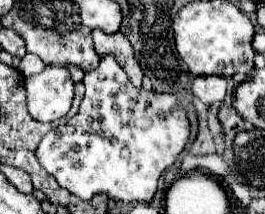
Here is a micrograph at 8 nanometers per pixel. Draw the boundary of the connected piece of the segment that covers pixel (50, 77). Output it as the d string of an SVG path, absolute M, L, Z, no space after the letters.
M45 67L41 73L31 75L25 79L27 91L27 109L37 121L57 121L69 113L73 101L73 81L65 67Z

